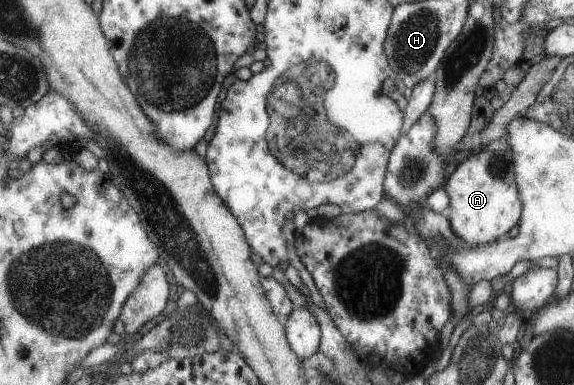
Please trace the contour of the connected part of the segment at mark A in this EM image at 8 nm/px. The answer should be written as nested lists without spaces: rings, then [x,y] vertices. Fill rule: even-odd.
[[[501,136],[468,155],[447,175],[443,187],[449,203],[444,212],[450,229],[467,247],[495,241],[519,222],[523,204],[513,171],[512,151]]]

